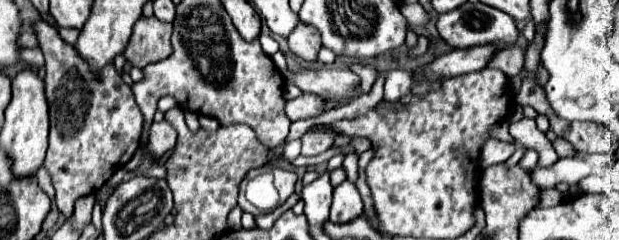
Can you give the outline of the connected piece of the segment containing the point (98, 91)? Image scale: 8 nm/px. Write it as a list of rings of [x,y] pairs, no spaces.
[[[38,20],[32,28],[46,60],[44,84],[50,106],[50,146],[44,166],[52,174],[56,206],[66,220],[70,220],[74,202],[94,194],[134,156],[140,146],[144,118],[134,102],[130,86],[116,74],[114,66],[108,66],[108,70],[100,74],[100,82],[96,82],[96,78],[88,74],[88,66],[76,58],[74,46],[62,42],[52,26]]]

